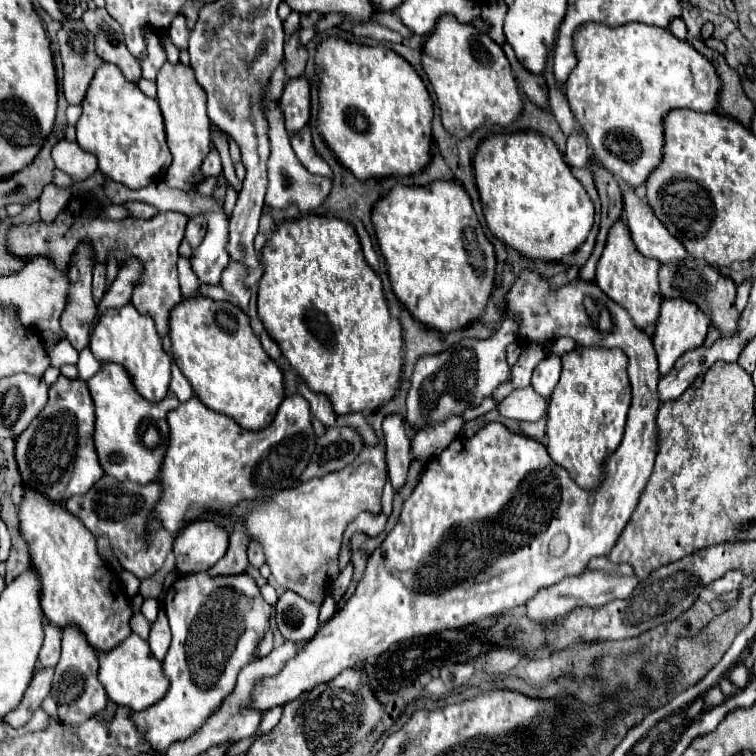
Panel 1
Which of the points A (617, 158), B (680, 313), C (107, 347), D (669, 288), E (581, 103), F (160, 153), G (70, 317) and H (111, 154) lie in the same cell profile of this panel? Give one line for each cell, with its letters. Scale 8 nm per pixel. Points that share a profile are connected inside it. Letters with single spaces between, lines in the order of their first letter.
A E
B
C
D
F H
G

